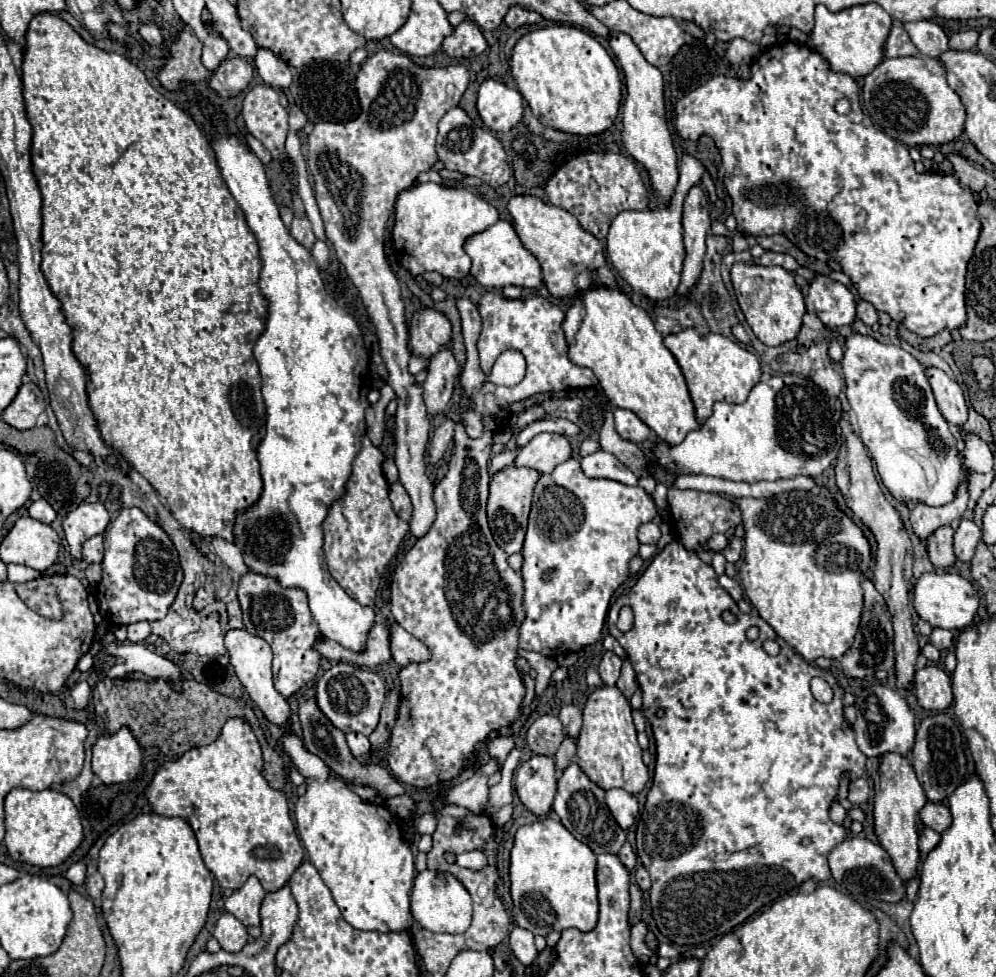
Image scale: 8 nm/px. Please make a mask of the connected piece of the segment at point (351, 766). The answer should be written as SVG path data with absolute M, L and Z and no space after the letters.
M306 699L298 705L296 709L296 715L298 715L298 721L302 725L302 737L304 737L304 743L306 747L316 753L320 759L324 759L328 763L328 767L332 769L332 773L336 773L338 777L346 779L346 781L354 781L354 783L360 783L360 785L370 785L370 787L376 787L380 797L382 799L390 799L390 797L396 797L396 795L404 795L404 787L380 765L374 765L372 767L364 767L356 757L352 757L350 749L348 749L348 743L346 743L346 737L340 729L336 729L330 719L318 709L316 705L316 699Z

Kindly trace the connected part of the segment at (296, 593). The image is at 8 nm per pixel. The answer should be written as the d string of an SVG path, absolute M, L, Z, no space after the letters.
M246 573L242 577L238 599L244 611L244 629L256 633L258 637L264 637L274 651L272 673L276 691L284 697L294 695L300 687L316 677L320 667L320 655L312 651L312 645L316 643L316 637L320 637L320 631L308 609L308 599L304 593L300 593L300 589L284 589L270 577L256 573Z

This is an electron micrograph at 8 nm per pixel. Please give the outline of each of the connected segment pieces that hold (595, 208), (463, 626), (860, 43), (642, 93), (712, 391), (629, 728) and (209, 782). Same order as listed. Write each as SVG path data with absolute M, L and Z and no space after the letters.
M584 153L572 157L546 183L546 195L552 205L572 213L582 229L592 233L596 239L604 239L608 235L608 227L618 213L648 207L648 189L642 181L638 165L630 157L616 153Z
M484 415L482 421L484 433L478 439L468 437L464 425L460 421L456 423L448 473L434 489L436 519L430 531L412 545L404 561L396 567L390 585L390 611L394 619L430 651L428 661L410 663L398 673L400 707L388 747L388 765L392 773L400 777L402 783L414 787L428 787L458 777L462 767L470 765L466 757L472 755L478 741L484 741L490 731L512 725L520 715L520 705L526 693L524 681L514 663L518 655L518 627L520 621L524 621L524 589L520 575L510 569L508 555L496 545L486 521L490 481L486 467L492 451L492 435L498 423L490 415Z
M878 3L854 5L838 13L828 11L824 5L816 7L816 25L814 33L808 39L808 45L822 53L832 69L840 69L854 79L868 75L884 59L884 41L890 33L892 17Z
M612 33L610 35L610 47L624 71L624 81L626 81L626 101L624 101L624 131L622 131L622 141L626 151L640 163L650 175L650 185L658 197L658 201L668 207L670 199L676 191L678 185L678 159L676 159L676 149L672 141L672 133L666 123L666 107L664 107L664 95L662 95L662 73L650 65L640 49L632 43L628 35L622 33Z
M682 329L680 333L666 335L664 345L672 351L684 373L696 409L696 419L700 423L712 415L714 401L744 403L750 389L760 381L762 371L758 359L748 349L740 347L738 343L730 341L724 335L714 335L714 333L700 335L696 329Z
M604 685L588 695L582 713L584 725L576 739L576 763L580 765L580 769L602 789L620 787L632 795L640 793L648 781L648 769L642 763L642 749L636 741L636 729L632 723L632 709L628 699L618 687Z
M228 719L220 737L204 747L194 747L174 761L166 761L156 773L150 785L144 791L146 801L150 803L156 815L164 817L182 817L192 827L204 865L212 871L220 887L240 889L250 875L256 875L262 881L264 891L278 891L292 873L298 869L304 857L300 839L296 837L288 801L282 791L274 791L262 777L262 751L260 745L244 719Z

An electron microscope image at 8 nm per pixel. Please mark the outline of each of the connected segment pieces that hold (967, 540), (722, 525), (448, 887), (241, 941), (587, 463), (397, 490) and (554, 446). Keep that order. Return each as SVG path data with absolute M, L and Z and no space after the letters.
M962 519L956 533L954 533L954 553L960 561L970 561L974 557L976 543L980 541L980 527L974 521Z
M676 487L668 489L668 509L670 509L670 523L676 531L676 541L680 541L686 549L692 551L706 551L706 541L716 533L726 533L730 527L738 527L742 523L740 509L724 495L718 493L704 493L704 491L680 491Z
M424 869L414 879L414 887L410 893L410 911L414 921L428 931L464 933L472 921L472 899L466 887L452 873Z
M224 913L216 923L214 937L218 939L218 943L222 945L224 951L236 953L248 943L248 929L234 915Z
M596 451L588 457L582 457L580 467L582 467L584 475L592 477L592 479L612 479L612 481L618 481L624 485L638 483L636 475L624 463L616 461L616 457L612 457L612 453Z
M392 483L390 485L390 501L392 501L392 507L394 507L396 515L402 521L410 521L410 517L412 517L412 503L410 503L410 497L408 497L406 489L402 487L402 483Z
M540 433L528 445L524 445L516 459L514 467L532 467L538 473L552 473L552 469L572 457L572 447L564 435Z

